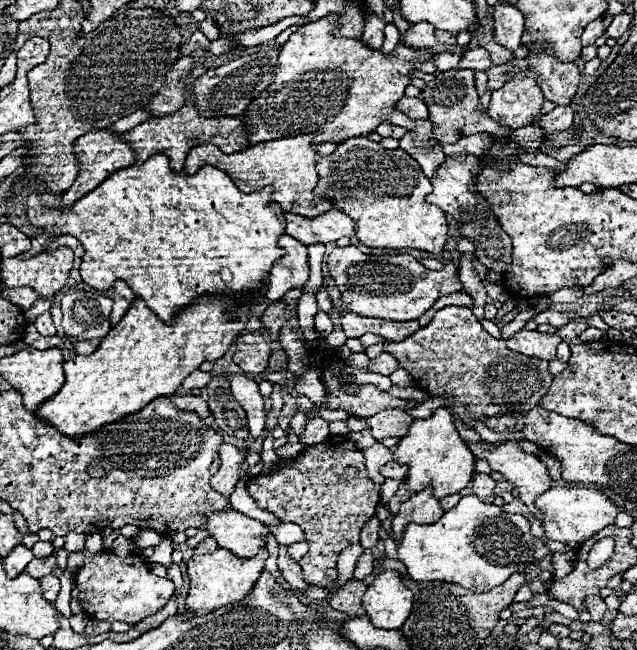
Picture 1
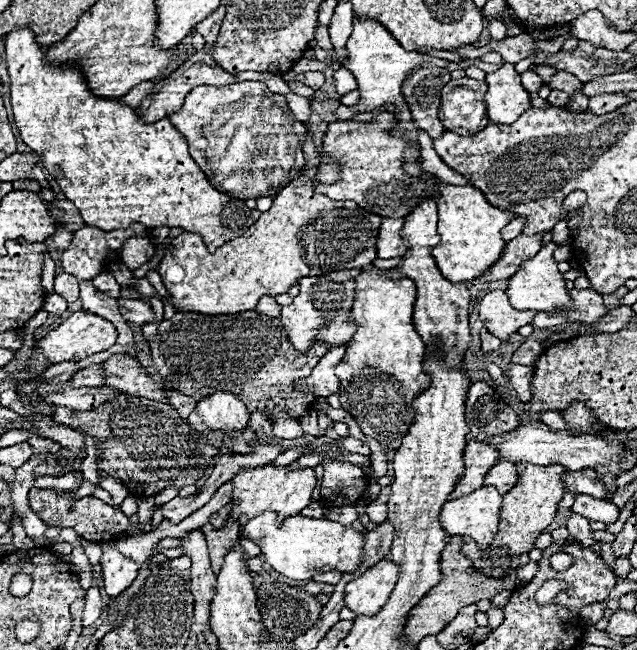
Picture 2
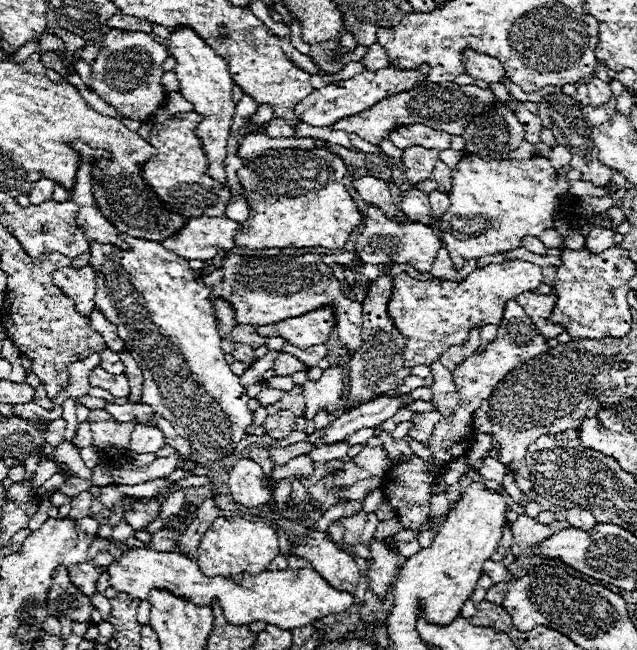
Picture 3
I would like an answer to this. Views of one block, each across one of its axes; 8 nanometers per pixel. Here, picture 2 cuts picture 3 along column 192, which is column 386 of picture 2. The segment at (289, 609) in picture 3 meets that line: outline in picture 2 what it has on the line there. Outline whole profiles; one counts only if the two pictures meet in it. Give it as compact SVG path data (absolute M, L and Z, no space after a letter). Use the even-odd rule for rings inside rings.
M380 560L360 578L346 584L346 606L358 616L374 616L388 602L398 576L398 566L390 560Z

